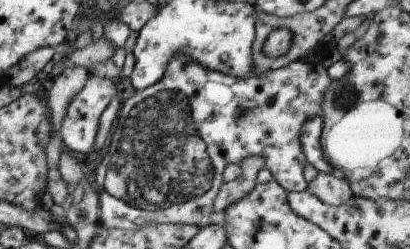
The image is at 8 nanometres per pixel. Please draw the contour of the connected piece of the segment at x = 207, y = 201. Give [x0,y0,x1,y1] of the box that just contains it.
[91,55,332,230]

